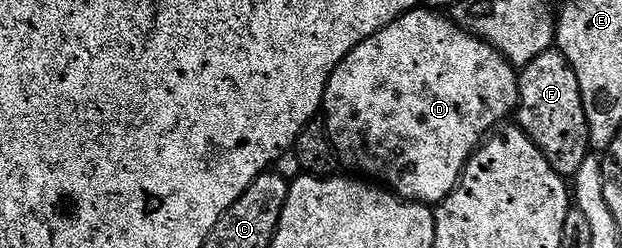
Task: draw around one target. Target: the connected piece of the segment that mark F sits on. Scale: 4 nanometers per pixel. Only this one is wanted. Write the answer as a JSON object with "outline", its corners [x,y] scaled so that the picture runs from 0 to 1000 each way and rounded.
{"outline":[[[879,202],[836,274],[831,359],[836,427],[839,435],[844,427],[857,476],[855,540],[862,573],[868,581],[876,621],[886,633],[891,681],[902,710],[921,714],[928,702],[934,645],[944,621],[947,552],[931,310],[924,310],[924,278],[900,206]]]}

